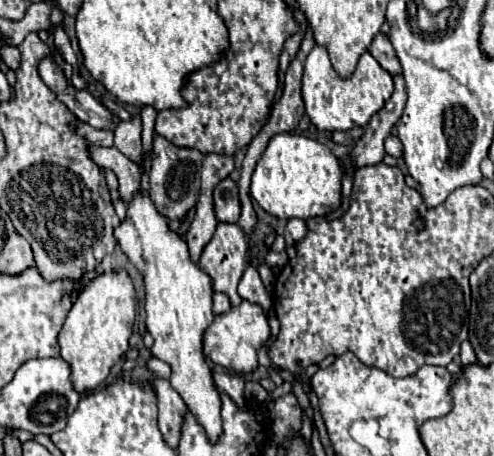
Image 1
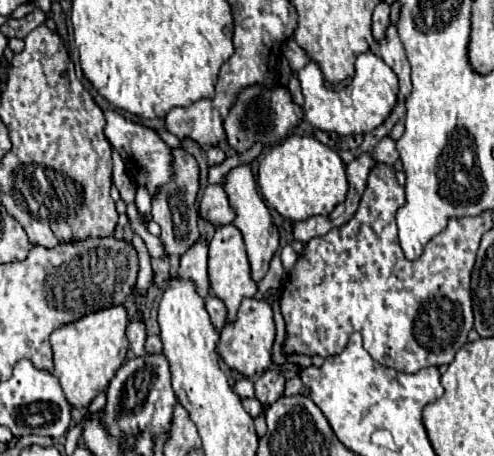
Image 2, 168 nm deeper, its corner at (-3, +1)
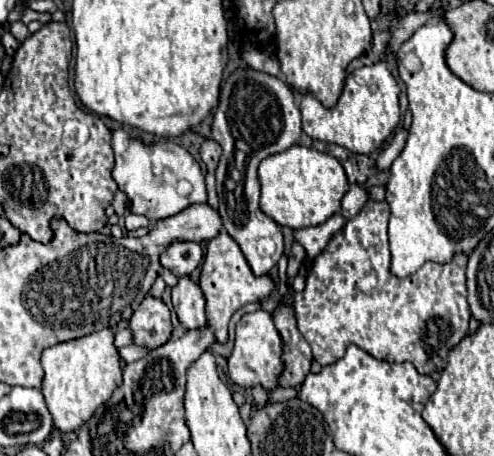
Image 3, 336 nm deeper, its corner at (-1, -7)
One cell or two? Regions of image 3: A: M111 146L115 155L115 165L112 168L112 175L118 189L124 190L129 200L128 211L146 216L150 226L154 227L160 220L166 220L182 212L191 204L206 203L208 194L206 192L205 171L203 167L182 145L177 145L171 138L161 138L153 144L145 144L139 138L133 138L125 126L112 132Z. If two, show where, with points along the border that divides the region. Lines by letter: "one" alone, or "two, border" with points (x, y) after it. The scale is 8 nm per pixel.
A: one

